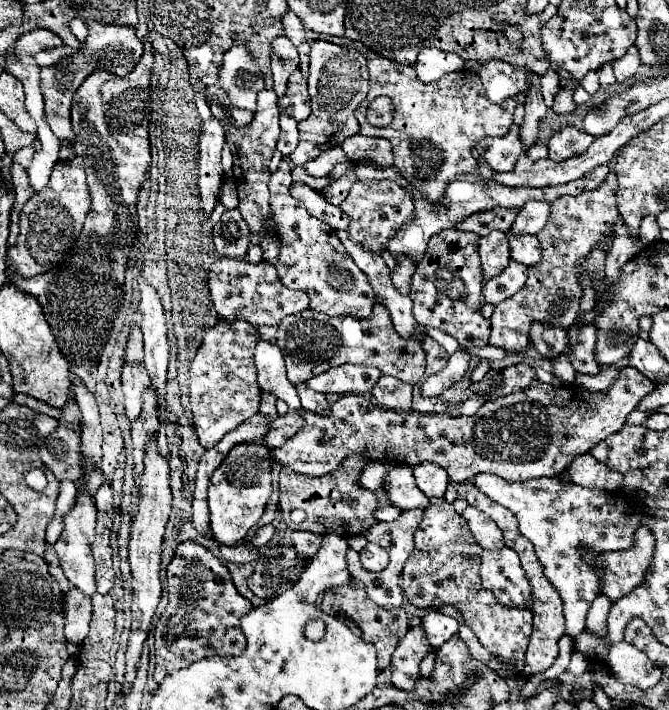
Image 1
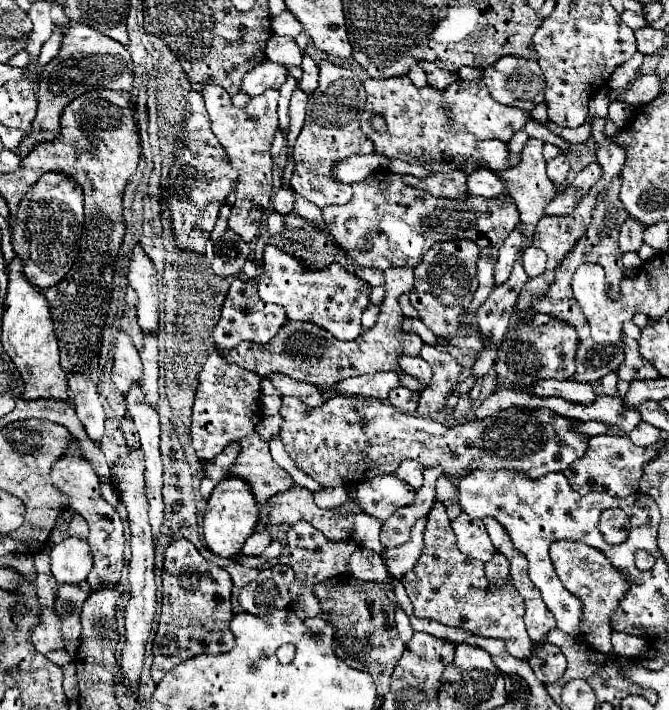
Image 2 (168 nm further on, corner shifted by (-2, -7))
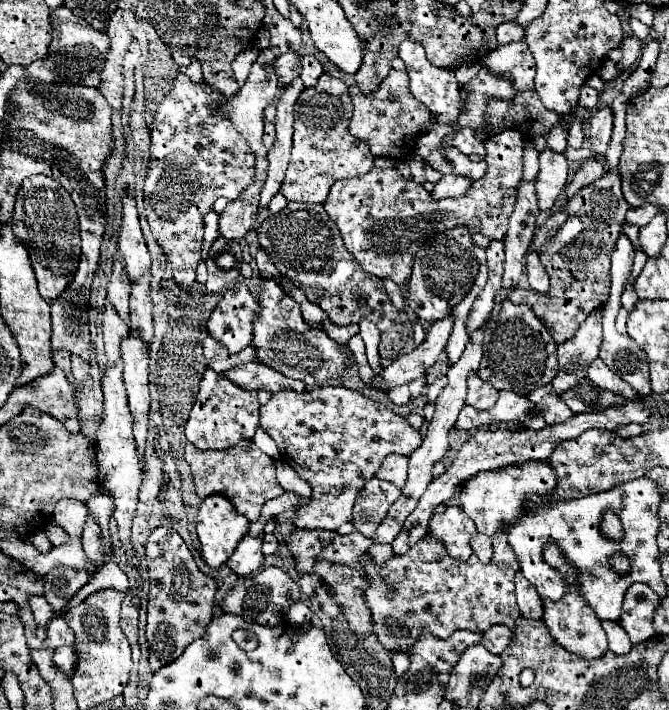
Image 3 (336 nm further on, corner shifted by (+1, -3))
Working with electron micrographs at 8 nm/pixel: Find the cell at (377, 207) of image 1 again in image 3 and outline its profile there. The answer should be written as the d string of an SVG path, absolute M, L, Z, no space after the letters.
M506 130L502 134L496 134L494 138L488 138L484 142L484 162L488 166L486 174L476 180L460 198L434 202L424 186L406 180L398 172L398 168L372 166L372 170L364 176L334 182L324 202L324 210L336 222L350 254L368 274L382 280L390 278L398 286L406 286L418 244L432 232L466 226L472 234L480 232L488 240L504 238L508 218L516 202L516 188L522 180L524 144L526 138L516 134L516 130Z

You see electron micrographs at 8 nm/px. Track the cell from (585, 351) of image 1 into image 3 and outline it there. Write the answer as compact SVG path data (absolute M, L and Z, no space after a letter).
M510 300L500 302L498 318L486 326L486 356L480 362L478 376L498 390L512 390L520 396L546 386L558 372L556 342L526 304L512 304Z

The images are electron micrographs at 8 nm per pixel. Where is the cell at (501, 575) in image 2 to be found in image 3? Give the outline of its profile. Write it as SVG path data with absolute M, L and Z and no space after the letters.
M474 534L470 538L470 546L474 550L474 554L478 554L478 558L482 562L490 562L490 556L492 556L492 538L486 536L486 534Z

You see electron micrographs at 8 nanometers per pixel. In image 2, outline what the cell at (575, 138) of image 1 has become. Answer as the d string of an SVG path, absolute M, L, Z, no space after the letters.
M559 154L547 162L547 176L555 182L555 186L561 186L565 182L567 172L569 172L569 160L565 154Z

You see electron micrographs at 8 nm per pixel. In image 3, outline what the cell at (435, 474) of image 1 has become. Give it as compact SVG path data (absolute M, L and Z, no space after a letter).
M390 454L384 458L380 470L376 472L376 478L382 478L386 482L392 482L394 486L402 488L406 482L406 470L408 470L408 458L400 454Z

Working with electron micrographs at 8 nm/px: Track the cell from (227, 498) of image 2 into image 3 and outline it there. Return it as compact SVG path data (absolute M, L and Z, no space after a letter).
M212 494L202 500L196 516L196 532L202 546L202 558L210 568L222 566L248 534L250 522L242 518L230 500Z

